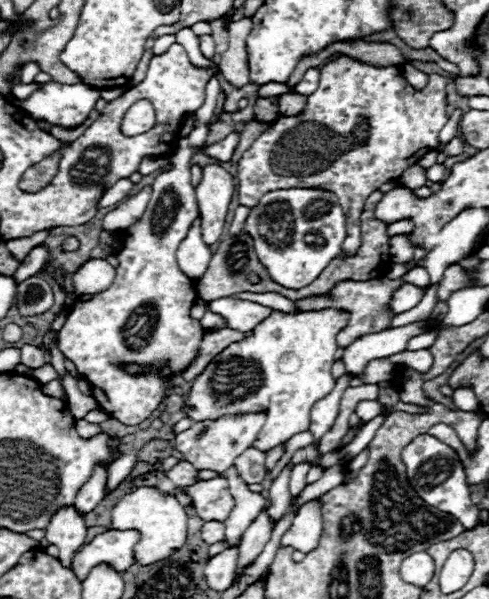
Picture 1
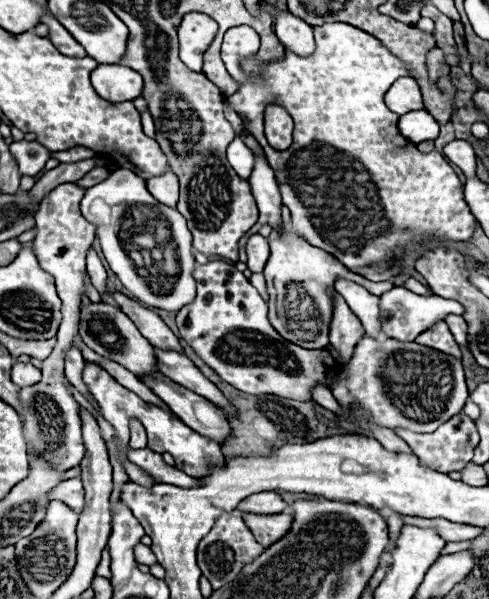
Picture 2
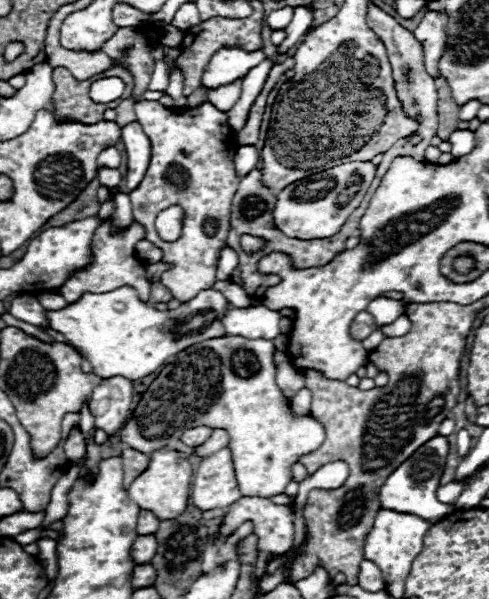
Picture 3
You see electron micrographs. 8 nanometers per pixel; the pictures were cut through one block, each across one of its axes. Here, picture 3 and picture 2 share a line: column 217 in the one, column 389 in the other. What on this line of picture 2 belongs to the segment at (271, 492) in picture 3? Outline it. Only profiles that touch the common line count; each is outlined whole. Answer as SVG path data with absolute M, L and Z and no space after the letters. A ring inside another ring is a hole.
M364 336L354 350L354 356L348 364L346 372L338 374L338 384L332 386L332 392L342 408L352 412L352 400L360 404L362 412L370 412L374 422L384 428L408 428L412 432L434 432L444 420L452 418L460 412L468 398L468 388L464 380L464 368L460 360L452 360L452 356L444 356L432 348L424 348L416 342L400 342L394 338L368 338Z

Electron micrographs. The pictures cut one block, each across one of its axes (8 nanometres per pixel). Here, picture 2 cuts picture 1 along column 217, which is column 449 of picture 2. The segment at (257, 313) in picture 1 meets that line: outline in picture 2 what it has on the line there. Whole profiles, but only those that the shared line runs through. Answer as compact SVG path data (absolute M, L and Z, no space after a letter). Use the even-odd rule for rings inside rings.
M394 286L392 290L388 290L380 296L380 318L384 318L380 336L396 338L396 340L402 340L402 342L412 342L426 328L430 328L438 320L444 320L444 316L448 312L462 316L466 310L456 300L446 300L446 298L440 298L440 296L420 296L420 294L406 290L404 286Z

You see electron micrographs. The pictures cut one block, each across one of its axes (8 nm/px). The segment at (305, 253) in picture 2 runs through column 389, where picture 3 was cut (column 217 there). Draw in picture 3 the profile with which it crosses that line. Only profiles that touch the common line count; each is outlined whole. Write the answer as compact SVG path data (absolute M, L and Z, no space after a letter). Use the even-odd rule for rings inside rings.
M218 280L212 288L218 288L218 292L222 292L222 296L226 296L226 300L230 300L230 304L236 308L250 306L250 296L246 292L242 292L242 288L238 288L238 284L232 284L228 280Z

